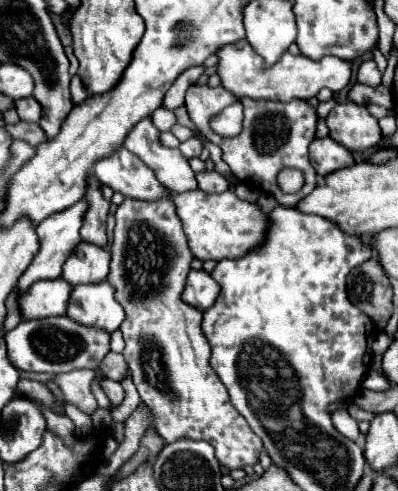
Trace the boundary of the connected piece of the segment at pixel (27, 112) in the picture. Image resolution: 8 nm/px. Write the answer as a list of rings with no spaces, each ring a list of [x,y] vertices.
[[[34,97],[18,99],[16,101],[16,111],[18,111],[22,121],[34,121],[34,123],[38,123],[40,115],[42,115],[42,107],[40,107],[40,103],[36,103]]]

